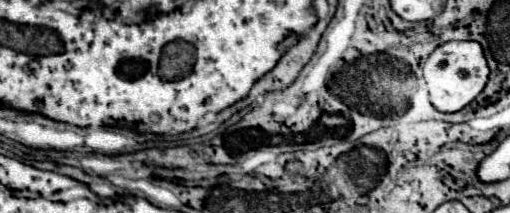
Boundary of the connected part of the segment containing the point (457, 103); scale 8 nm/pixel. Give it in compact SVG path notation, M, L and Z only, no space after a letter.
M451 40L445 42L443 46L437 46L431 52L431 56L425 62L423 76L429 86L431 104L441 112L457 112L463 106L467 106L485 88L489 78L489 66L479 42Z

